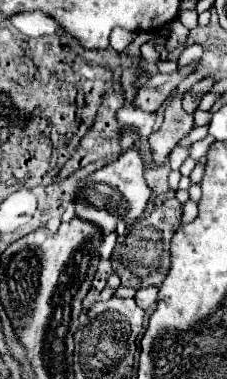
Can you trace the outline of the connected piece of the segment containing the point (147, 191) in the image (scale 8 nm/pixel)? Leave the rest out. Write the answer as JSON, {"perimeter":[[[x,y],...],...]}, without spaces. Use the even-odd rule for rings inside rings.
{"perimeter":[[[129,148],[117,158],[117,162],[105,164],[103,168],[85,176],[77,184],[73,194],[75,216],[99,226],[99,232],[107,236],[115,232],[121,216],[131,216],[131,220],[139,218],[145,212],[149,198],[151,198],[151,188],[143,178],[143,160],[135,148]]]}

